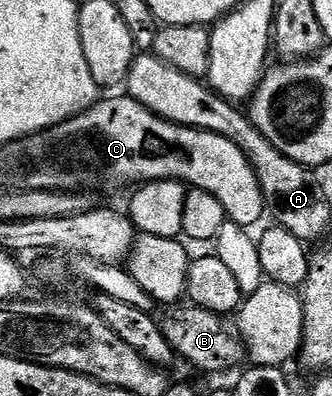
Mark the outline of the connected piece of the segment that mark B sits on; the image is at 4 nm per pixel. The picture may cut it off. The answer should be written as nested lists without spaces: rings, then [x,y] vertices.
[[[181,301],[165,306],[159,312],[158,322],[166,341],[170,341],[177,356],[200,371],[228,371],[231,367],[239,368],[239,363],[245,362],[246,348],[239,334],[229,324],[229,328],[224,324],[227,323],[225,316],[196,307],[190,301]]]

